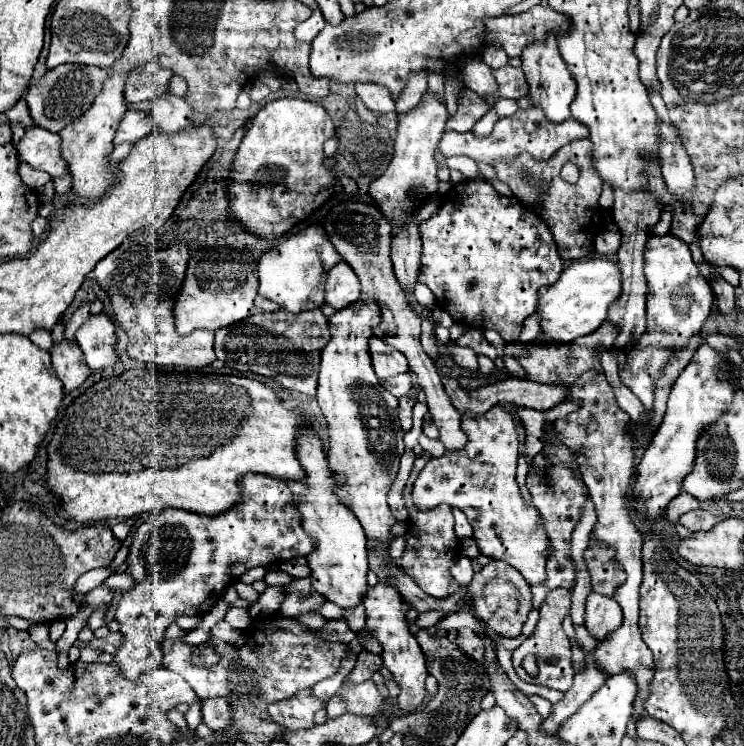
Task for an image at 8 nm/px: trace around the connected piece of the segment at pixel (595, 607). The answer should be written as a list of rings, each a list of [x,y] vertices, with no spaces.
[[[594,591],[588,595],[584,625],[596,641],[604,641],[604,637],[608,637],[612,629],[620,627],[620,621],[622,621],[622,609],[614,597],[606,597]]]

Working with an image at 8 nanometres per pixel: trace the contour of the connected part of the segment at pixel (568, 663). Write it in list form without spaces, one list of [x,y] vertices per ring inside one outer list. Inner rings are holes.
[[[552,589],[542,607],[540,607],[540,619],[536,623],[536,629],[534,633],[514,651],[512,655],[512,663],[514,663],[514,669],[518,673],[518,677],[522,681],[530,681],[534,685],[544,685],[544,687],[550,687],[550,689],[558,689],[562,693],[566,693],[572,685],[572,677],[574,677],[574,669],[572,666],[572,653],[570,639],[566,637],[564,629],[562,629],[562,619],[570,613],[570,591],[568,589]],[[534,653],[536,657],[536,663],[538,663],[538,675],[536,677],[528,677],[522,669],[522,659],[524,655],[530,655]]]

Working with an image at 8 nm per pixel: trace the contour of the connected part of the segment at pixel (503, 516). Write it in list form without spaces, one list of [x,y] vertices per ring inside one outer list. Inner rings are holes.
[[[498,405],[484,415],[478,417],[462,417],[462,429],[468,435],[466,449],[460,453],[446,453],[442,459],[430,459],[426,467],[420,471],[418,479],[412,485],[412,501],[420,511],[430,511],[442,503],[464,511],[470,525],[474,527],[474,539],[482,555],[504,561],[516,567],[528,585],[544,583],[546,579],[546,547],[548,535],[542,529],[542,517],[534,505],[526,507],[526,501],[520,495],[516,483],[516,461],[518,461],[518,447],[520,447],[520,433],[518,423],[512,419],[510,413],[500,409]]]

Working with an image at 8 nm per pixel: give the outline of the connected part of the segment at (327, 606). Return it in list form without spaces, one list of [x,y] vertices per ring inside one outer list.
[[[326,601],[320,609],[316,609],[316,611],[312,611],[312,613],[322,615],[324,619],[342,619],[342,609],[340,609],[336,603],[332,603],[332,601]]]

